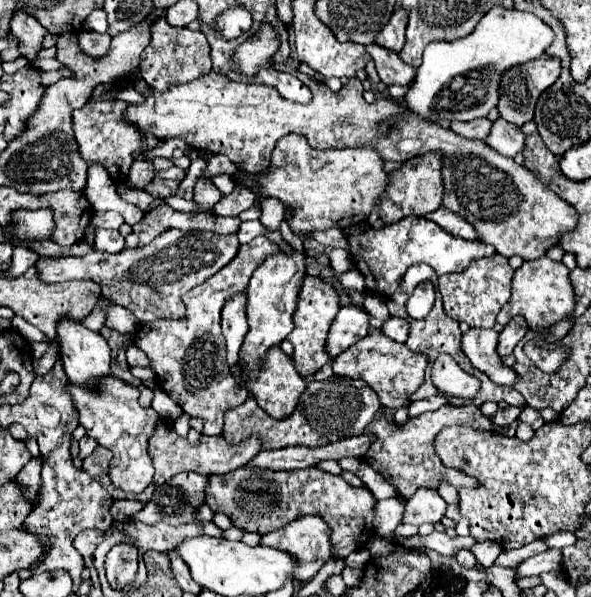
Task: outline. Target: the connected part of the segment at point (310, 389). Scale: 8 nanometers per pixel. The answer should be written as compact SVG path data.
M332 378L324 382L310 380L296 410L288 418L284 420L270 418L250 396L246 398L244 404L226 410L222 436L228 442L240 442L250 434L258 434L264 450L286 448L286 446L324 446L334 440L362 434L366 424L372 422L378 408L380 400L376 392L360 380L348 380L348 378Z

